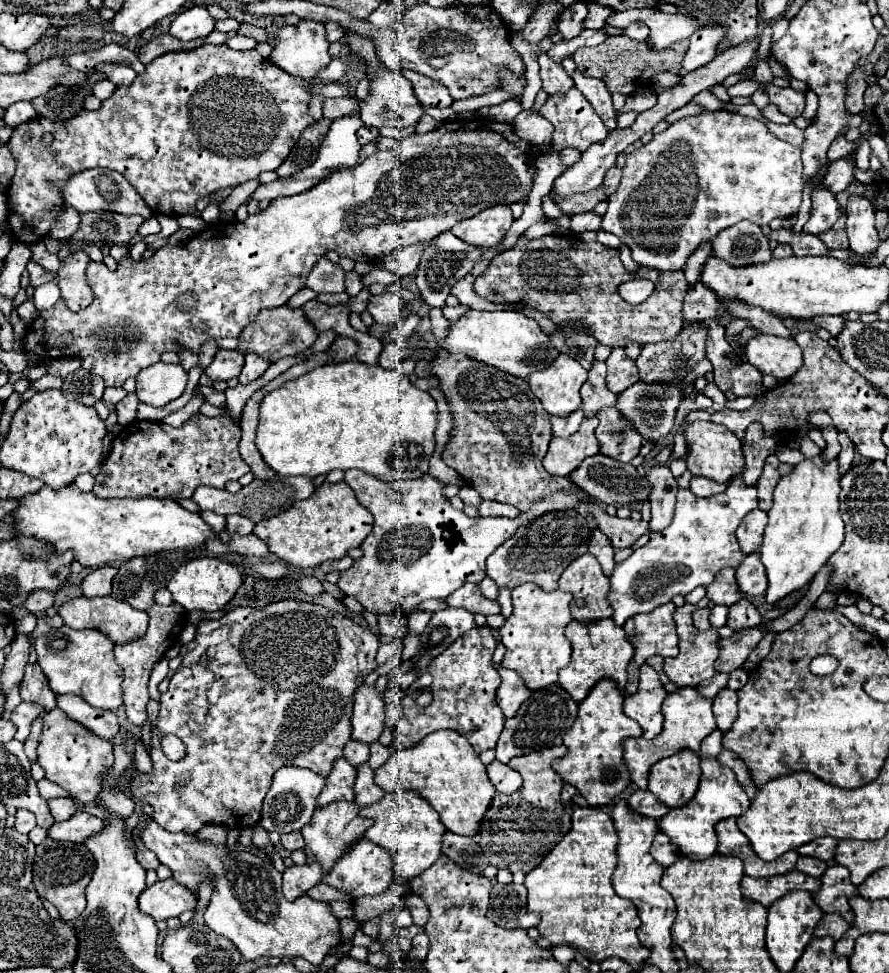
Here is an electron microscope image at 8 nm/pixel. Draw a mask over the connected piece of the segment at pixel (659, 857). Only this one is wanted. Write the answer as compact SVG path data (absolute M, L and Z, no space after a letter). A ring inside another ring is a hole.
M657 831L655 839L653 839L653 845L651 845L651 855L655 857L655 861L663 867L669 867L675 863L675 859L679 857L679 851L677 847L673 847L667 839L667 835L663 835L661 831Z

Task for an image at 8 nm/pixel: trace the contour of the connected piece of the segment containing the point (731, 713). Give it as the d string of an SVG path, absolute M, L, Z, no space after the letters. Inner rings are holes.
M723 689L713 699L713 713L717 719L717 729L721 733L727 733L731 729L731 723L735 721L735 715L737 715L737 691Z

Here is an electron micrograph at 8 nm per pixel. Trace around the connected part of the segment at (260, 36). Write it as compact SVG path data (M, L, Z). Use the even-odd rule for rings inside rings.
M247 23L239 25L237 33L245 35L245 37L251 37L251 39L257 39L257 41L267 41L267 37L269 37L265 29L259 29L259 27L253 27L253 25L247 25Z

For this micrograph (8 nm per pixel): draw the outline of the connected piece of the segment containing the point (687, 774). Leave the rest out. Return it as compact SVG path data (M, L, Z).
M679 751L651 767L649 791L667 807L683 807L693 799L701 767L699 755L693 751Z

